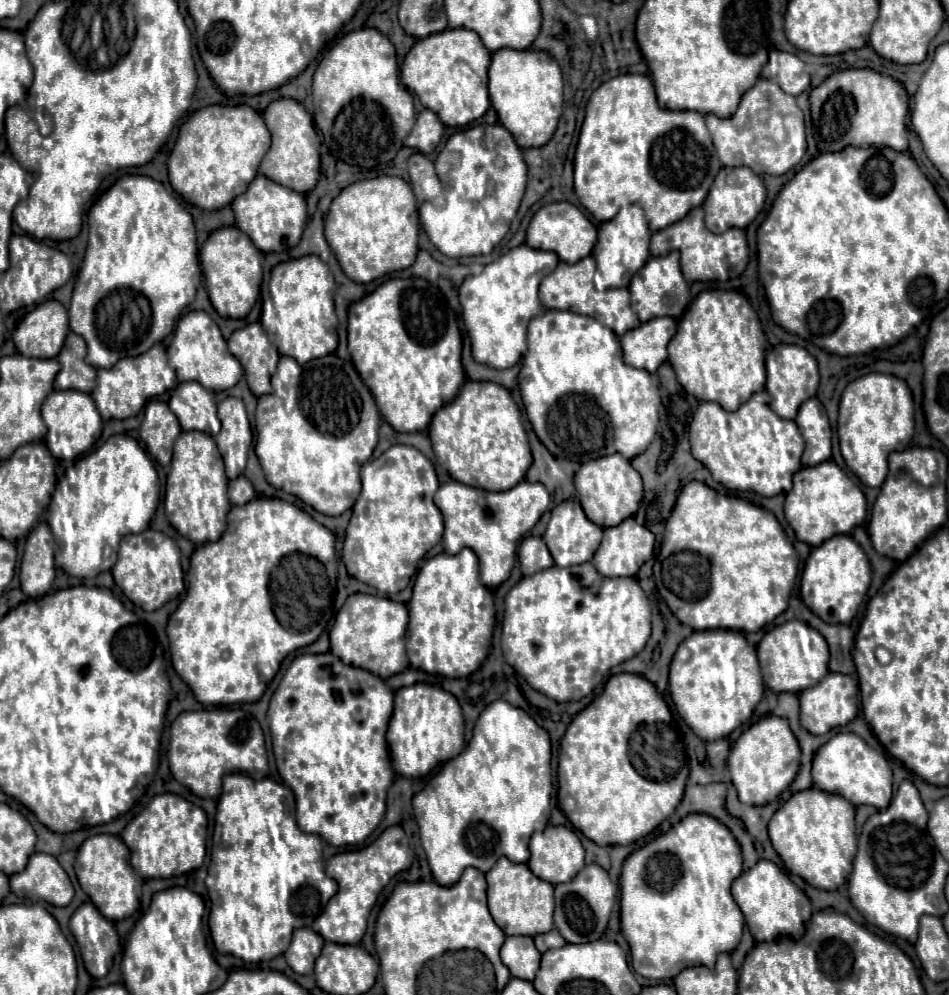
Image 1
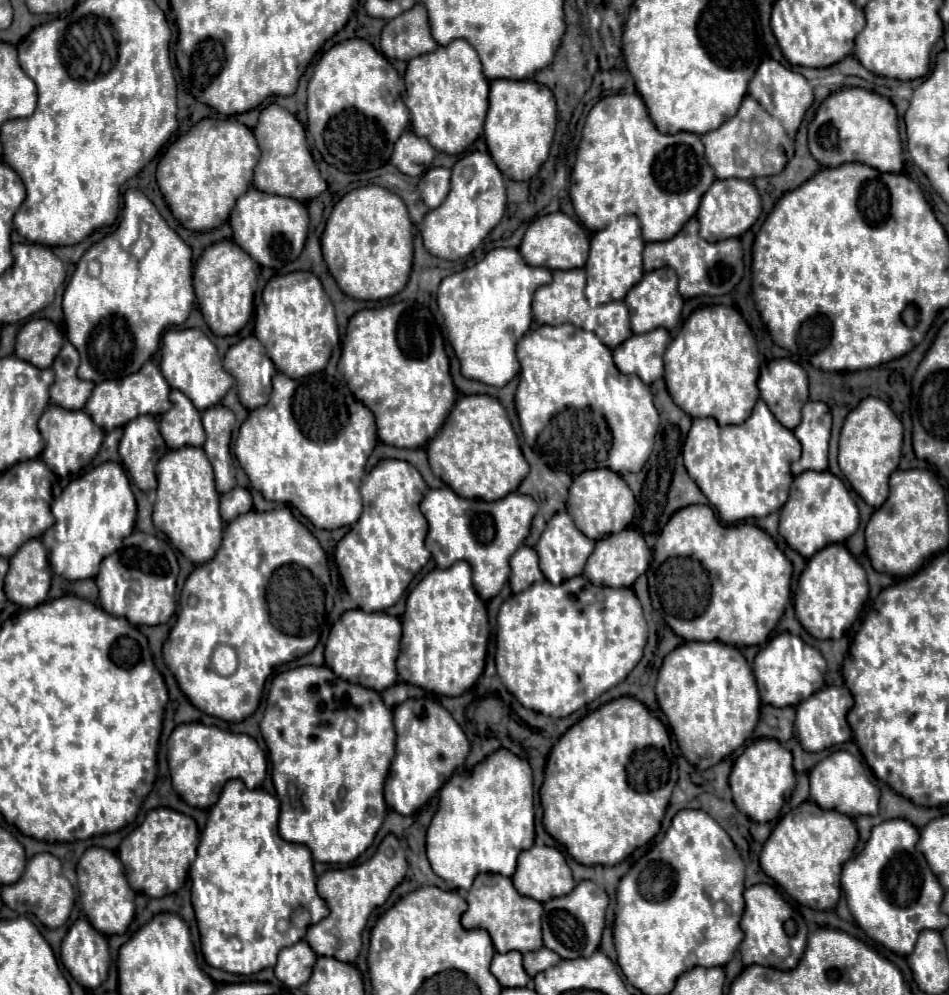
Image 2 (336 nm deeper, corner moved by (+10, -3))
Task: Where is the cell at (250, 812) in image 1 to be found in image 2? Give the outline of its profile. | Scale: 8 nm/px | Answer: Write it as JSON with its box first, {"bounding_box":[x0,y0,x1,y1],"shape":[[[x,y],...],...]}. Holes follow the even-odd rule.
{"bounding_box":[190,780,330,974],"shape":[[[228,780],[220,800],[210,808],[198,856],[190,868],[190,879],[192,906],[202,938],[202,954],[214,968],[222,968],[232,974],[254,974],[264,968],[272,968],[282,948],[302,940],[306,934],[304,928],[330,914],[326,902],[316,892],[310,850],[304,844],[290,844],[280,838],[278,812],[278,798],[260,788],[248,790],[242,780]]]}

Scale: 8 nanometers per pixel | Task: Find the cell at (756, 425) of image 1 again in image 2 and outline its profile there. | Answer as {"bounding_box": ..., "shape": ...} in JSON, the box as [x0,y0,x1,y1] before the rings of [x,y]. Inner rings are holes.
{"bounding_box":[682,400,800,522],"shape":[[[764,400],[756,402],[750,418],[742,424],[720,426],[714,418],[694,418],[684,444],[684,452],[682,452],[684,466],[690,478],[698,484],[702,494],[718,510],[724,522],[738,522],[744,518],[762,518],[772,512],[778,512],[784,506],[788,498],[788,488],[792,484],[790,464],[798,460],[798,456],[800,456],[798,438],[794,436],[792,430],[778,424],[778,420],[768,410]]]}

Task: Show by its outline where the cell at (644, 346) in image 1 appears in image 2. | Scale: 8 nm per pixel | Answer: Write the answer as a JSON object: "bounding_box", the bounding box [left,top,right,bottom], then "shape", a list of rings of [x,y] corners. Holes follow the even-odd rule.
{"bounding_box":[612,328,670,384],"shape":[[[656,328],[654,332],[646,332],[642,336],[632,334],[612,350],[614,364],[622,374],[636,374],[644,384],[652,384],[664,374],[662,352],[666,352],[668,340],[670,334],[666,328]]]}

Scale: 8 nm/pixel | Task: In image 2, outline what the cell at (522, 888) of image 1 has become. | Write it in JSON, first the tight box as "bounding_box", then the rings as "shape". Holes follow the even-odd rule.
{"bounding_box":[462,872,542,954],"shape":[[[486,872],[478,874],[472,884],[472,890],[468,894],[468,910],[462,916],[462,926],[488,930],[492,944],[500,954],[506,954],[510,950],[518,950],[524,954],[542,948],[540,916],[542,916],[542,904],[538,900],[518,894],[510,878]]]}

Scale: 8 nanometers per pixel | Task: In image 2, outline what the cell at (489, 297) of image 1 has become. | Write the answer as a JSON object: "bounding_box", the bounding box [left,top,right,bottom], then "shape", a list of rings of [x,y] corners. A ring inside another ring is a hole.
{"bounding_box":[438,248,552,388],"shape":[[[494,248],[476,266],[442,280],[438,308],[466,378],[500,388],[520,372],[516,342],[532,324],[530,302],[536,288],[550,284],[550,280],[552,272],[548,268],[526,264],[516,248]]]}

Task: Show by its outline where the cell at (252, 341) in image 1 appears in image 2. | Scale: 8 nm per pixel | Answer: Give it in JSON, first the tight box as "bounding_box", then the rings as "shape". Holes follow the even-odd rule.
{"bounding_box":[224,336,276,410],"shape":[[[248,336],[228,348],[224,368],[234,376],[244,408],[254,410],[268,402],[276,368],[266,356],[264,346],[254,336]]]}

